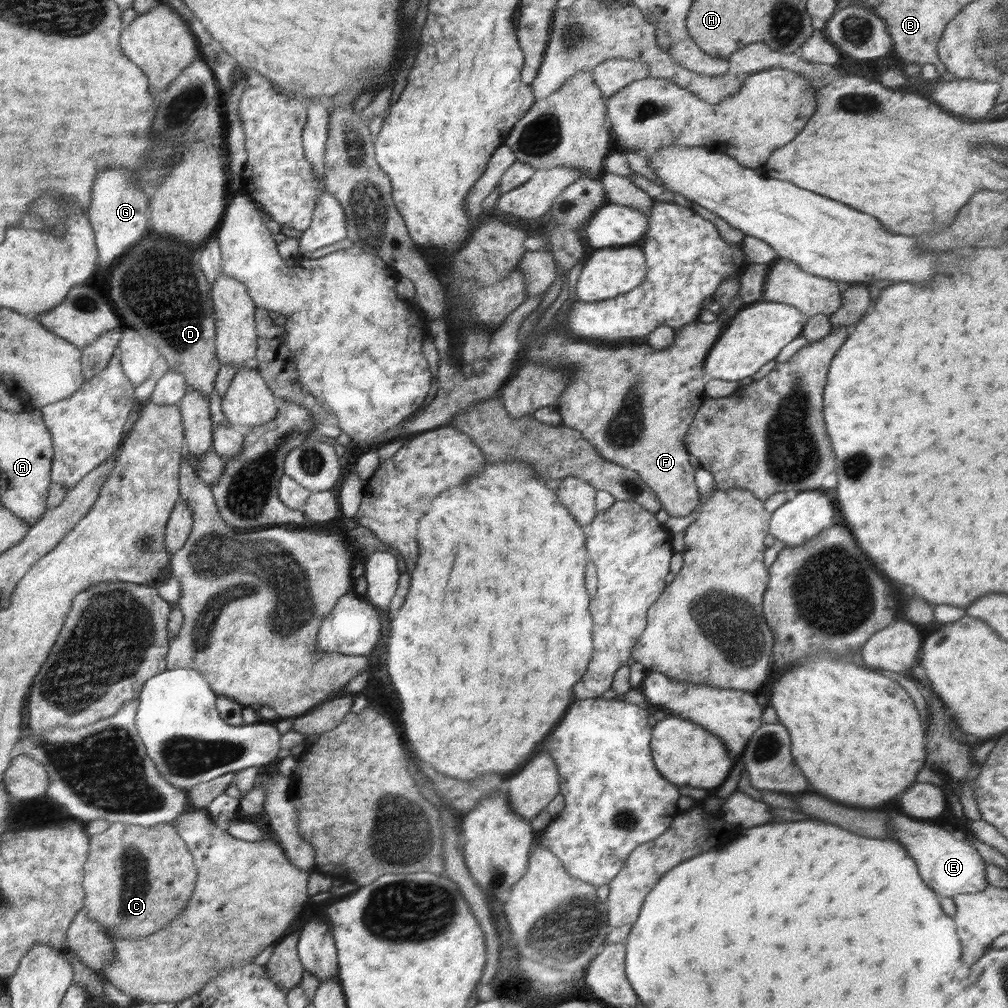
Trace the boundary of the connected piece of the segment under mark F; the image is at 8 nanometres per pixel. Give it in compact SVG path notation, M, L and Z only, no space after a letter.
M718 317L713 322L694 321L690 324L685 324L683 327L677 328L674 335L674 341L662 350L654 349L649 343L622 343L622 344L600 344L597 341L585 341L570 337L568 330L564 330L554 324L557 328L548 330L544 334L538 334L534 340L529 340L526 346L526 352L531 361L540 363L541 365L560 365L571 372L571 380L567 384L567 389L563 392L561 398L554 402L553 408L563 418L563 424L570 428L575 428L580 434L590 443L595 446L595 449L600 453L602 458L605 458L611 463L619 464L624 468L632 469L637 472L640 479L645 482L646 486L656 494L660 502L661 509L665 510L670 516L688 516L700 504L699 493L696 489L695 471L692 467L688 456L690 453L684 444L684 439L688 429L691 427L696 412L700 405L705 401L704 385L706 376L703 374L704 363L712 345L717 341L719 334L723 331L724 326L721 323L721 318Z

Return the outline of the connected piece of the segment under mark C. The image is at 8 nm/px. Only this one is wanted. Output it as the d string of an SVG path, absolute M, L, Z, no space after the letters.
M111 823L108 830L92 836L92 858L86 866L88 880L83 879L83 888L86 890L84 905L87 915L99 922L106 934L123 939L151 935L181 915L178 912L186 906L196 884L197 870L193 856L172 823L160 823L151 827Z

